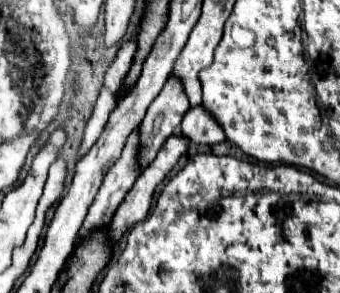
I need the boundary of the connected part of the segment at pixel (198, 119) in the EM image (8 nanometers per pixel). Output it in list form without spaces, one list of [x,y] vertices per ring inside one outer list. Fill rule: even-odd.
[[[199,105],[187,111],[187,115],[181,121],[181,137],[185,137],[189,143],[197,145],[215,145],[225,141],[225,133],[219,127],[219,123]]]

